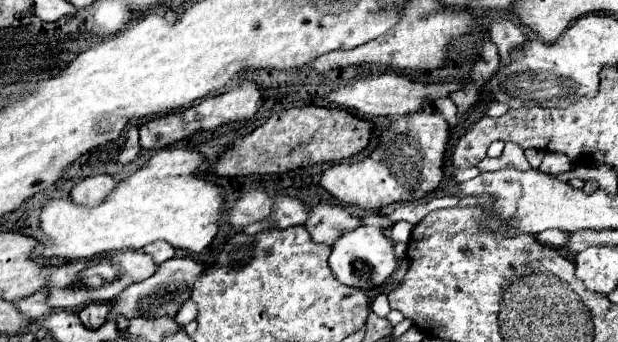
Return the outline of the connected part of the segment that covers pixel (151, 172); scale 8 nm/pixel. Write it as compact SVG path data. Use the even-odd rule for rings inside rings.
M162 149L142 169L120 181L108 201L96 209L78 207L68 197L48 199L40 215L46 245L40 245L36 255L76 261L120 249L142 249L158 239L168 241L176 249L200 253L214 241L226 201L220 185L198 175L204 161L196 149Z

